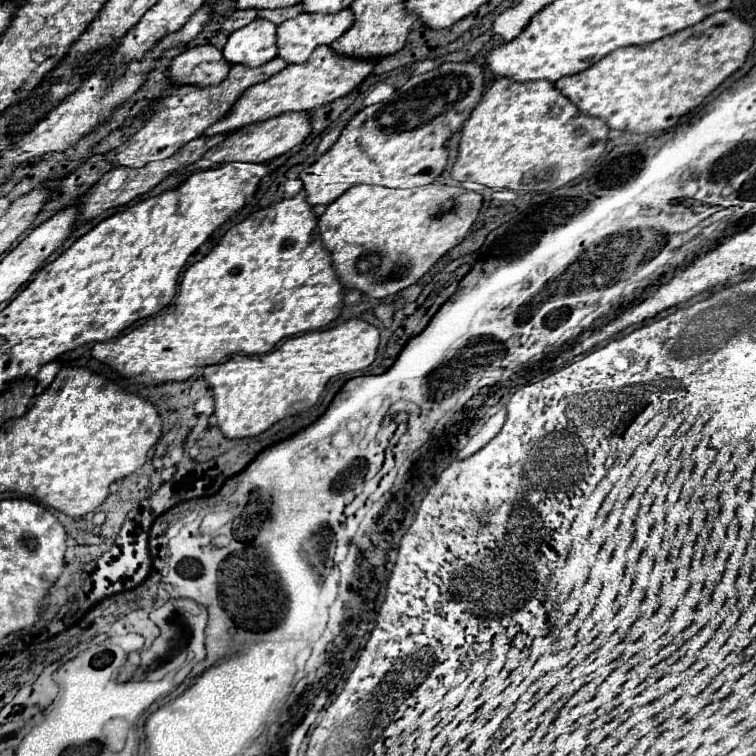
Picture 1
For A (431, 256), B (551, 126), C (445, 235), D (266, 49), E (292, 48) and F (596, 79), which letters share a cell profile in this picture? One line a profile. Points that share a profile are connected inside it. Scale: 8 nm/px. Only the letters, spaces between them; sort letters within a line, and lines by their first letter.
A C
B
D
E
F

